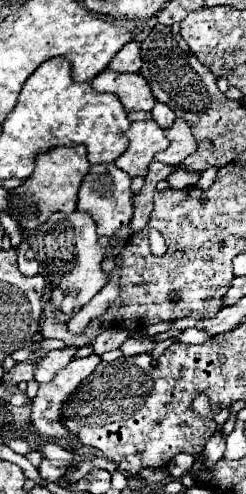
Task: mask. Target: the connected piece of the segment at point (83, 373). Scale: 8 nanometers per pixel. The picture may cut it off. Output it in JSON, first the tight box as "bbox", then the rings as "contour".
{"bbox":[31,354,101,440],"contour":[[[91,354],[87,358],[73,358],[63,370],[57,372],[57,376],[47,382],[47,384],[39,384],[39,392],[33,398],[31,404],[31,422],[35,432],[45,438],[45,440],[59,440],[59,438],[75,438],[75,434],[71,430],[67,430],[67,426],[63,424],[63,416],[61,416],[61,408],[67,402],[67,396],[71,396],[71,392],[75,392],[75,388],[79,388],[79,384],[91,376],[91,372],[95,370],[95,366],[101,362],[101,358],[97,354]]]}

